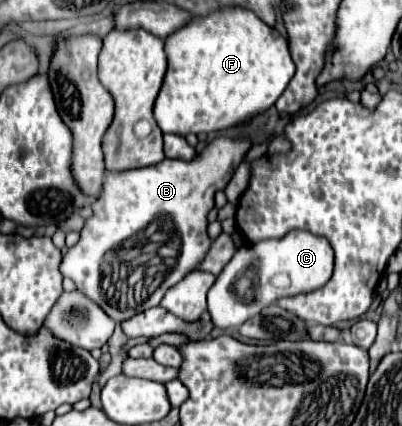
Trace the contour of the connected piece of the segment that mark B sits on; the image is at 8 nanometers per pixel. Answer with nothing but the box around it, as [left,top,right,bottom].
[62,136,250,324]

